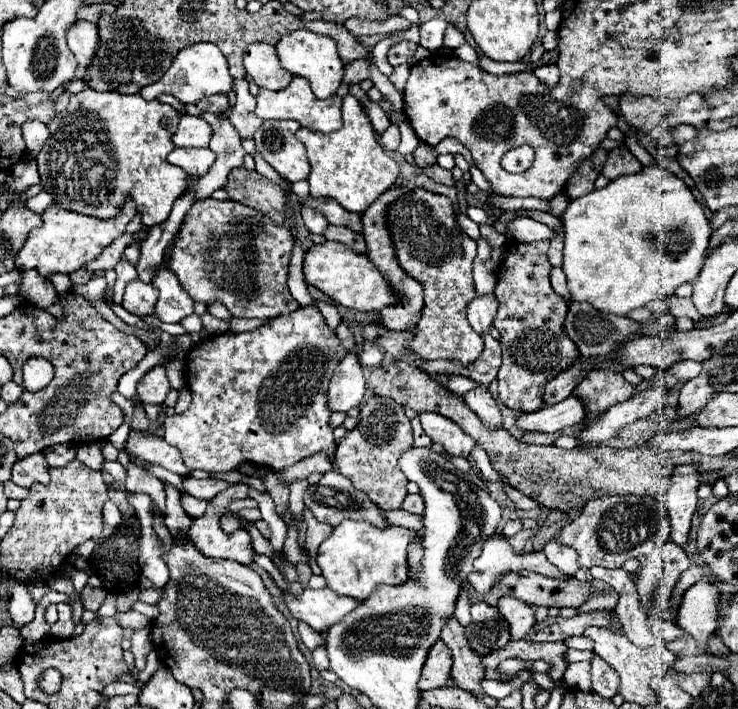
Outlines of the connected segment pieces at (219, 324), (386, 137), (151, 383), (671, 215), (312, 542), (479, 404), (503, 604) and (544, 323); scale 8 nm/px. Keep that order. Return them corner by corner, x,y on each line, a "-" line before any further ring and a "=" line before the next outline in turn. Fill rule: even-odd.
206,312
203,316
201,316
203,328
210,335
218,335
229,330
229,322
218,319
212,316
209,312
=
390,124
386,128
384,134
380,134
380,144
386,148
386,150
396,150
398,144
400,144
400,130
396,124
=
154,366
138,382
138,398
142,404
162,404
168,390
170,390
170,384
162,366
=
644,166
640,174
616,178
606,188
572,200
562,216
562,224
566,230
562,270
570,298
618,316
628,316
636,308
672,296
678,286
694,282
704,266
712,234
704,210
690,188
662,166
=
304,508
304,522
308,526
308,536
306,536
306,552
310,556
314,556
318,552
318,546
324,542
324,538
330,536
332,528
328,524
316,522
316,518
312,518
312,512
308,508
=
478,384
470,392
466,392
462,398
486,424
490,424
490,428
500,428
502,426
502,414
498,410
490,390
484,384
=
500,598
498,606
500,614
504,614
508,626
510,626
510,634
512,634
512,642
522,640
534,626
534,612
532,606
516,600
516,598
=
540,240
532,244
508,242
508,256
498,264
498,312
494,326
500,332
502,344
502,366
498,370
498,398
508,408
534,412
544,404
544,386
554,380
560,372
568,370
580,360
576,344
564,334
564,320
568,306
562,296
558,296
550,286
548,246
550,240

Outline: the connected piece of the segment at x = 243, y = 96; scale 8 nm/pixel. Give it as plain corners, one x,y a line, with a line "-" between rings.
244,78
235,79
233,83
236,93
236,104
234,104
232,112
230,112
230,122
232,122
232,126
238,130
238,134
242,138
252,138
254,132
262,124
262,120
254,114
256,100
251,95
248,84

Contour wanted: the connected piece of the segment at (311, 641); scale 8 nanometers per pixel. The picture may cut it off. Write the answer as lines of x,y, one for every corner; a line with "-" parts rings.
298,622
298,632
300,632
302,642
304,642
306,648
310,648
310,650
314,650
314,648
318,648
318,646
326,646
326,638
324,638
320,632
312,630
306,622

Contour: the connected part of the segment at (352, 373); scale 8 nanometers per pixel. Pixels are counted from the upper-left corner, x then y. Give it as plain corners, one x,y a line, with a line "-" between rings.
348,352
346,358
342,358
340,366
336,366
330,390
328,390
328,406
332,412
348,412
354,406
360,406
364,398
364,376
358,362
356,352

